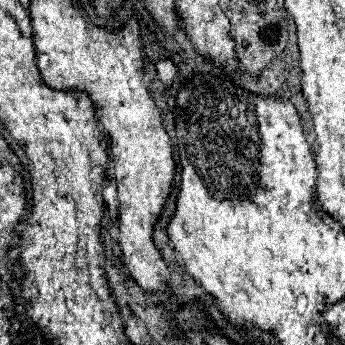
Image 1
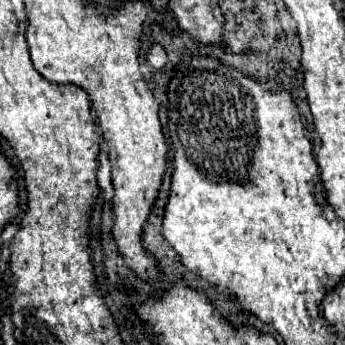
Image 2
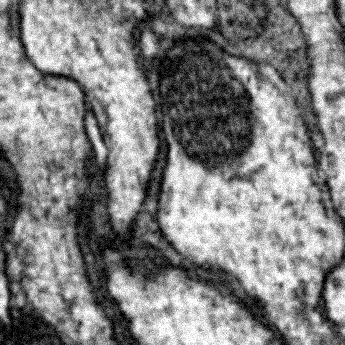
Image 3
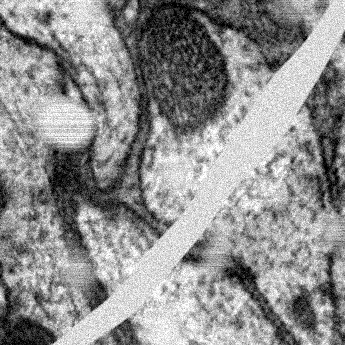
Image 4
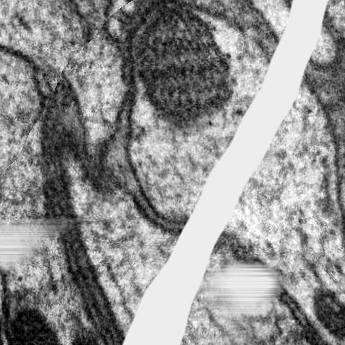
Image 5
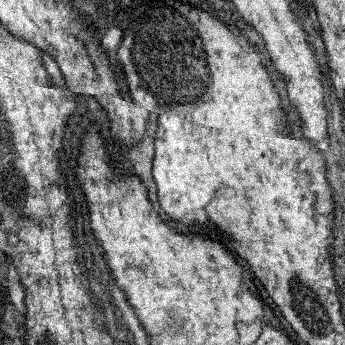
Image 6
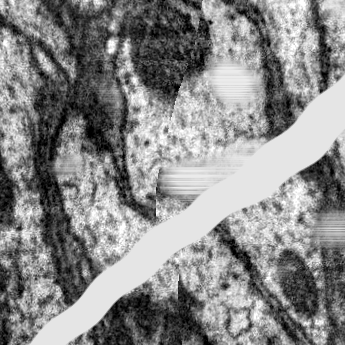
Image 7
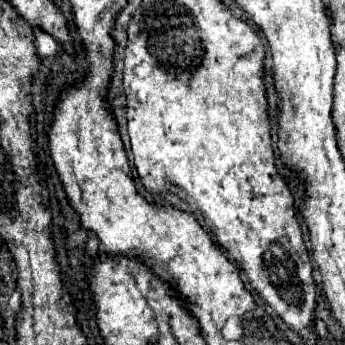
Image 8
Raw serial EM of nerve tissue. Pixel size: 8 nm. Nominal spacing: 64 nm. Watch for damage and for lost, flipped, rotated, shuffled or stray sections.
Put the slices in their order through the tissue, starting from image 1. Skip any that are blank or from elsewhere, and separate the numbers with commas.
1, 2, 3, 4, 5, 6, 7, 8

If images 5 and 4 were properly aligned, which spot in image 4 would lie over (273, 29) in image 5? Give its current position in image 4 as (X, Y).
(265, 20)

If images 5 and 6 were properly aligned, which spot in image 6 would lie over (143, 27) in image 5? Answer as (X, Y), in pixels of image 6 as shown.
(139, 35)

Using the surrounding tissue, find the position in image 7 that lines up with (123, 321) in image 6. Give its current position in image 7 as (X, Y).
(120, 339)

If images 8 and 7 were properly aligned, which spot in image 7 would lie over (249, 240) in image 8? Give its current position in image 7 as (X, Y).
(261, 239)

